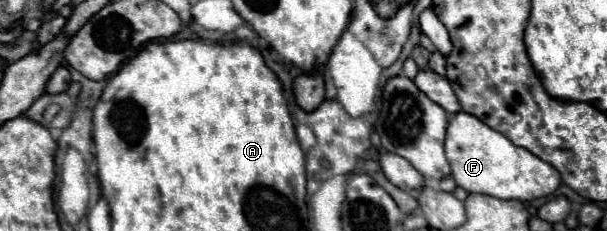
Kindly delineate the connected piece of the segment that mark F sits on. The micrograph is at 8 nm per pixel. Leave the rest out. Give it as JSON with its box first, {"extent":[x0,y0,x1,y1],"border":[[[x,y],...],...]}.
{"extent":[445,111,561,201],"border":[[[465,111],[453,115],[449,121],[445,153],[451,163],[455,183],[467,193],[483,193],[505,201],[533,201],[555,193],[561,183],[561,175],[553,165],[541,161],[527,149],[513,145],[503,133],[491,129]]]}

